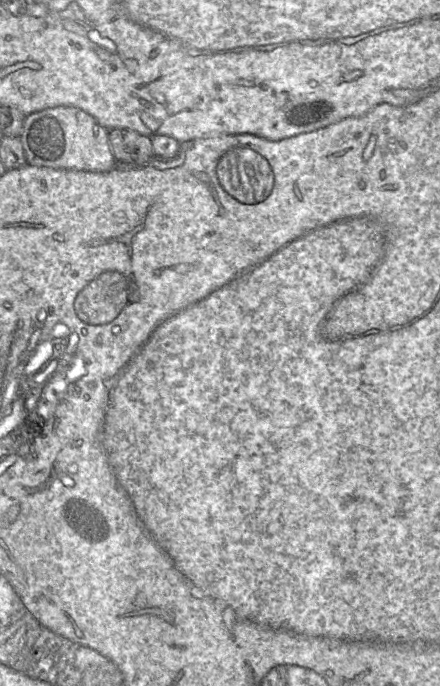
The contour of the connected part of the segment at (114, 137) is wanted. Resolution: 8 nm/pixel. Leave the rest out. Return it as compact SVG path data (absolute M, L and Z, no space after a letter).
M110 129L108 138L117 163L144 163L154 156L150 137L135 130Z

